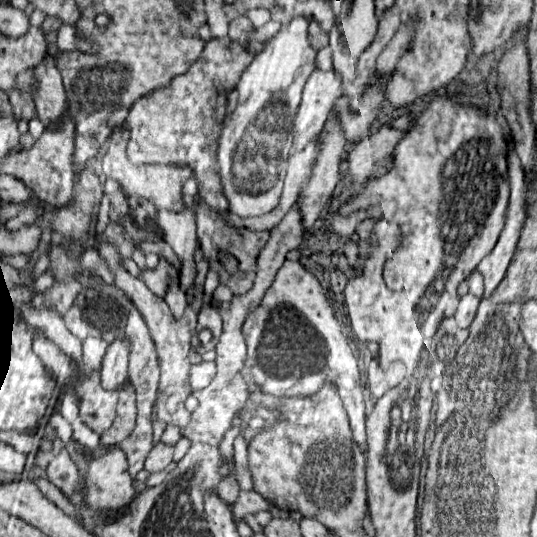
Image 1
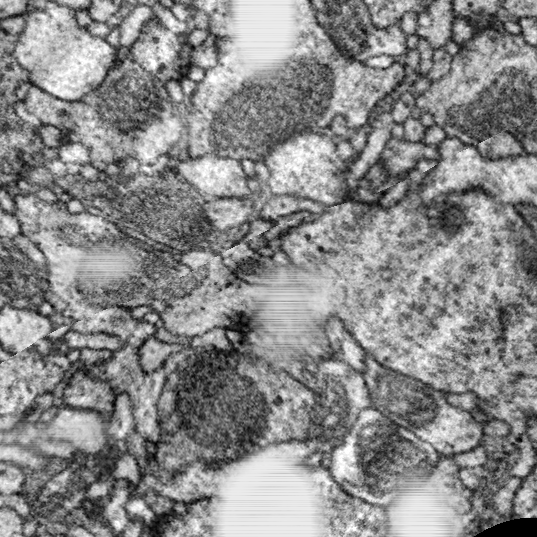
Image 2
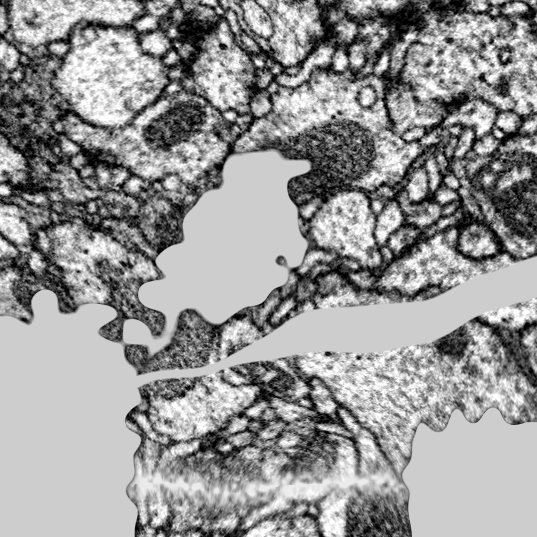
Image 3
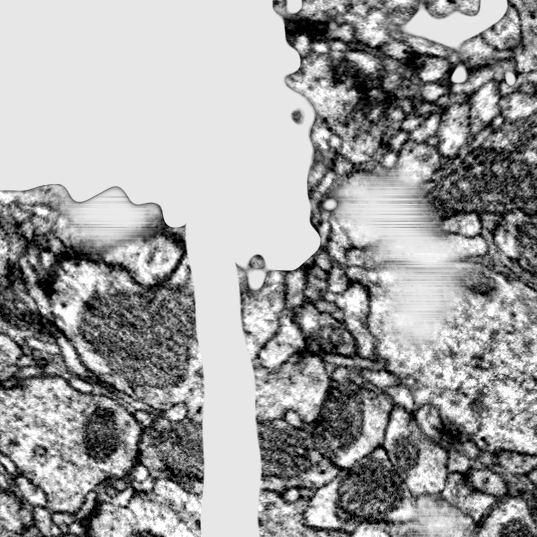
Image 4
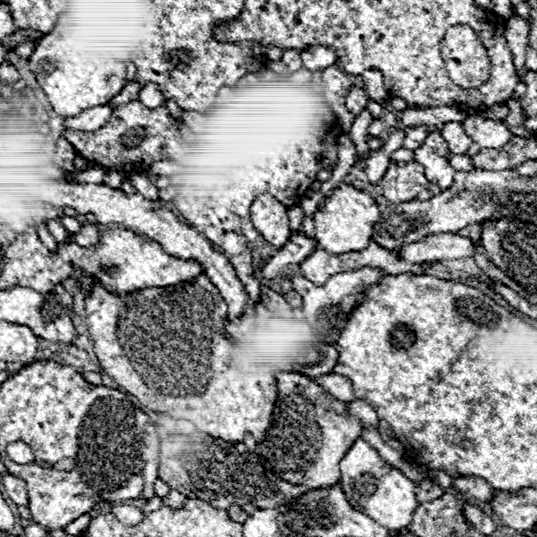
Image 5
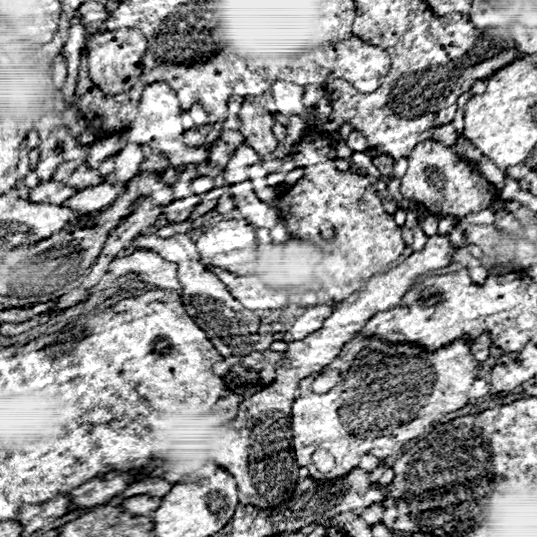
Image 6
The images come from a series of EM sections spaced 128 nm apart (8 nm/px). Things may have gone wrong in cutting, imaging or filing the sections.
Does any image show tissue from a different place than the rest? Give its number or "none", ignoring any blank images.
1

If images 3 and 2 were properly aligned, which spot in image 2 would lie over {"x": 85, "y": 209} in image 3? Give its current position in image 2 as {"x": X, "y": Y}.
{"x": 55, "y": 190}

